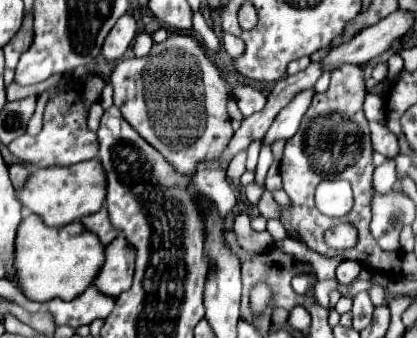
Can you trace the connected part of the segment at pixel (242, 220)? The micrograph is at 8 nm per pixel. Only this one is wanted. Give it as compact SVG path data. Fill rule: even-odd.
M241 213L237 215L235 219L235 233L237 233L237 239L239 243L247 249L247 251L261 251L261 249L267 249L273 245L273 239L267 231L263 233L257 233L251 229L249 225L249 215L247 213Z

